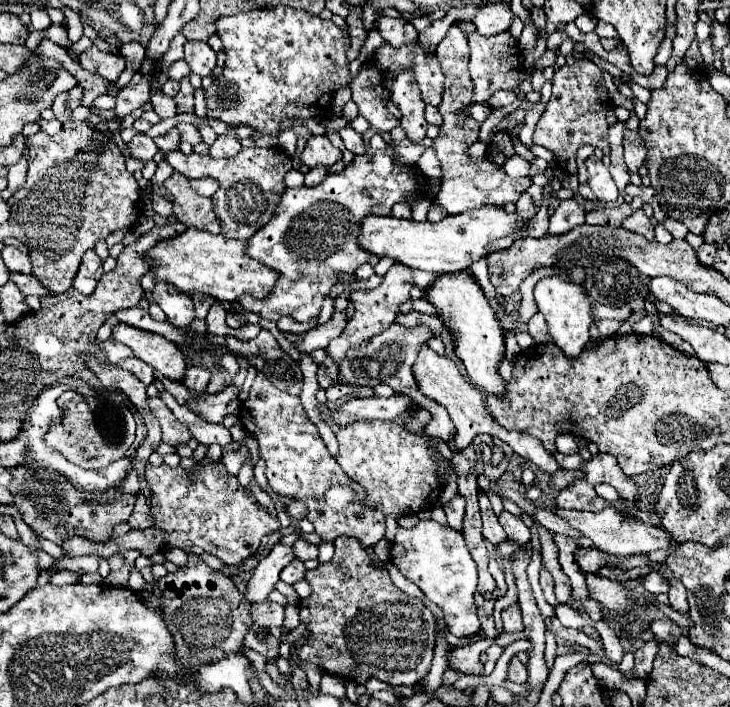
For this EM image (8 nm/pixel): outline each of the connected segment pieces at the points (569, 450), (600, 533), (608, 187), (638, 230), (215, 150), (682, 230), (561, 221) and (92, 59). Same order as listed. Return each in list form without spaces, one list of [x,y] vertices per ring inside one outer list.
[[[560,434],[558,438],[556,438],[556,448],[558,448],[558,452],[562,452],[562,454],[576,454],[578,452],[578,444],[576,444],[576,440],[574,440],[574,436],[572,434]]]
[[[558,508],[556,516],[566,520],[570,524],[570,528],[580,532],[580,536],[592,540],[594,548],[598,548],[606,554],[622,554],[622,556],[626,556],[626,554],[648,554],[652,550],[666,548],[672,540],[672,536],[668,536],[668,532],[664,532],[664,528],[656,528],[656,526],[644,524],[636,518],[622,516],[614,508],[604,508],[600,512],[582,512],[582,510],[562,510],[562,508]]]
[[[590,156],[586,160],[586,168],[588,168],[588,184],[594,190],[598,202],[602,204],[614,204],[620,196],[616,182],[610,174],[610,170],[604,166],[604,162],[598,156]]]
[[[642,208],[634,210],[634,214],[632,214],[630,218],[626,218],[626,220],[622,222],[622,226],[624,226],[626,230],[634,232],[634,234],[644,236],[646,240],[654,240],[654,238],[656,238],[656,236],[654,236],[654,226],[652,226],[650,218],[644,214]]]
[[[228,132],[228,134],[216,138],[216,142],[210,146],[210,156],[232,158],[232,156],[236,156],[236,152],[240,152],[240,148],[242,148],[242,144],[236,138],[236,134]]]
[[[664,218],[664,222],[662,222],[662,226],[676,238],[676,240],[682,240],[684,236],[686,236],[686,232],[688,232],[688,228],[682,224],[682,222],[678,222],[678,220],[674,220],[674,218]]]
[[[566,198],[560,200],[560,206],[554,210],[554,214],[550,216],[550,228],[548,234],[564,234],[568,230],[572,230],[574,226],[584,224],[584,208],[578,204],[576,198]]]
[[[96,46],[88,48],[82,52],[80,56],[80,66],[88,72],[100,74],[102,78],[116,82],[118,76],[124,72],[126,68],[126,60],[122,54],[110,54],[110,52],[102,52]]]

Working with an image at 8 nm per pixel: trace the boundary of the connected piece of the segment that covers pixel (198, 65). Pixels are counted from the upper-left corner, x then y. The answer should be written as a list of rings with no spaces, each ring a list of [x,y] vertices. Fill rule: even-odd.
[[[186,42],[184,46],[184,60],[188,62],[190,70],[198,76],[210,76],[216,66],[216,52],[206,42]]]

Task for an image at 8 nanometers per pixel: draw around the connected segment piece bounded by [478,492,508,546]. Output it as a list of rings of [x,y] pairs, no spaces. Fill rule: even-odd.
[[[480,492],[480,494],[478,494],[478,500],[480,500],[482,522],[484,522],[484,526],[482,526],[482,534],[484,534],[484,538],[486,538],[492,546],[498,546],[498,544],[506,542],[506,540],[508,540],[508,538],[506,538],[506,532],[504,532],[504,528],[500,526],[496,514],[492,512],[492,506],[490,506],[488,496],[486,496],[484,492]]]

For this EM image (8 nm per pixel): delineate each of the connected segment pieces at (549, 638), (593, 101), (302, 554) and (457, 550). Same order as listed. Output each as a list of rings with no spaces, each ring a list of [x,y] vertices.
[[[548,630],[545,632],[545,650],[544,650],[544,659],[546,661],[546,665],[551,668],[554,665],[554,660],[556,658],[556,649],[557,643],[555,639],[555,635]]]
[[[588,58],[576,60],[572,66],[562,66],[558,68],[558,72],[552,78],[554,86],[552,86],[552,98],[546,104],[544,114],[540,116],[538,124],[536,124],[536,132],[534,132],[534,144],[544,146],[548,150],[552,150],[556,154],[556,162],[562,170],[576,174],[576,152],[580,146],[590,144],[594,148],[600,148],[604,154],[610,154],[610,144],[608,144],[608,122],[606,122],[606,110],[608,110],[608,96],[606,96],[606,86],[602,82],[602,70]]]
[[[296,540],[294,544],[294,556],[302,562],[310,560],[310,558],[318,558],[318,548],[314,544],[308,544],[304,540]]]
[[[420,520],[412,528],[398,528],[396,540],[392,542],[392,560],[442,610],[450,634],[462,638],[480,630],[478,608],[474,604],[478,572],[460,532],[450,526],[440,526],[434,520]]]

